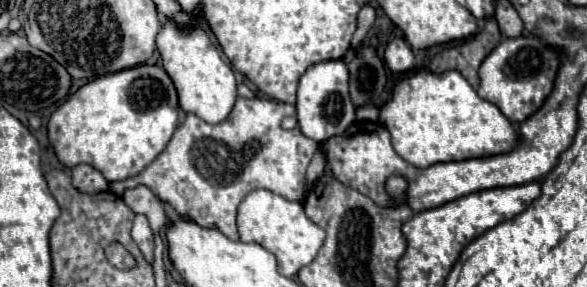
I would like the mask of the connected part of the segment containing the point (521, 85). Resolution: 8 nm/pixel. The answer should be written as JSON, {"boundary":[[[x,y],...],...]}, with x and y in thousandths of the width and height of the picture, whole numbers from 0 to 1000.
{"boundary":[[[886,122],[876,136],[859,136],[818,226],[814,261],[818,261],[818,303],[814,331],[821,345],[835,345],[862,415],[872,429],[889,429],[937,331],[944,310],[944,275],[954,240],[954,192],[940,164],[930,164],[913,136],[910,122]]]}

